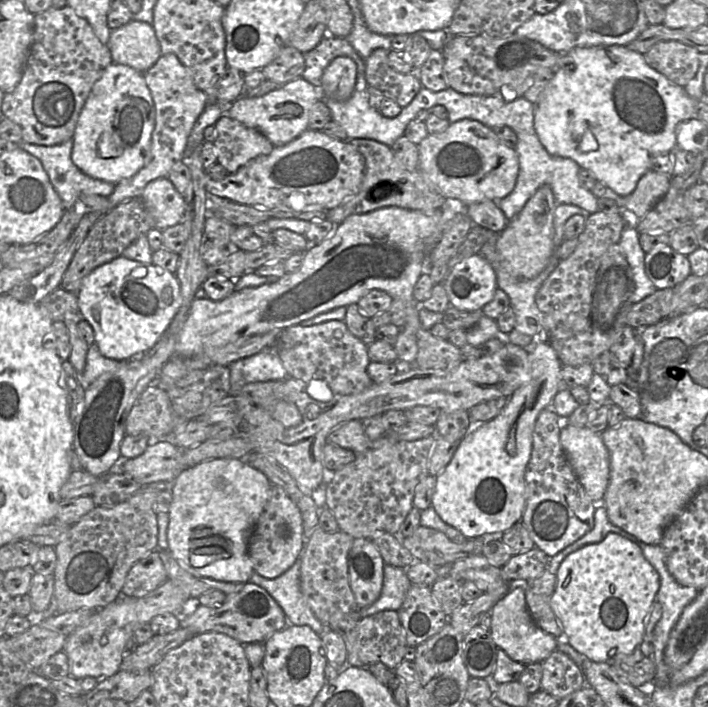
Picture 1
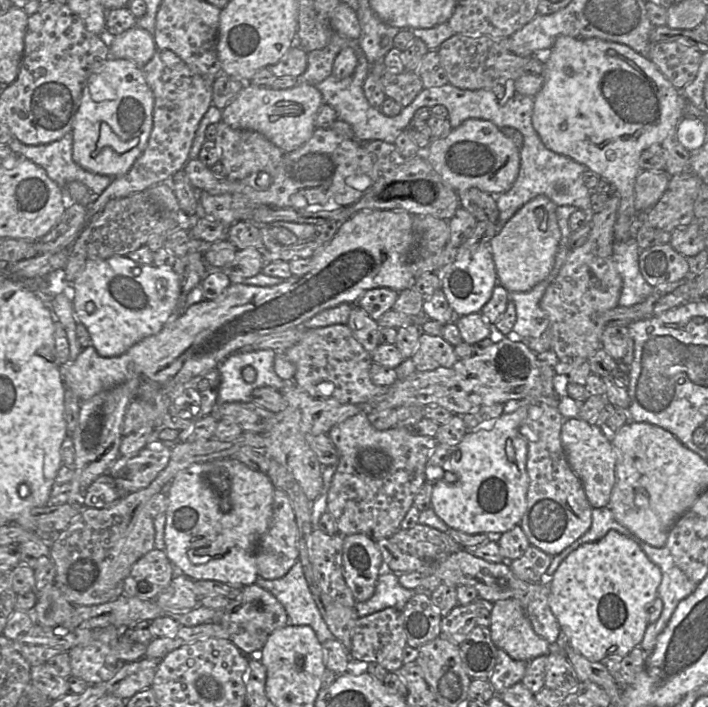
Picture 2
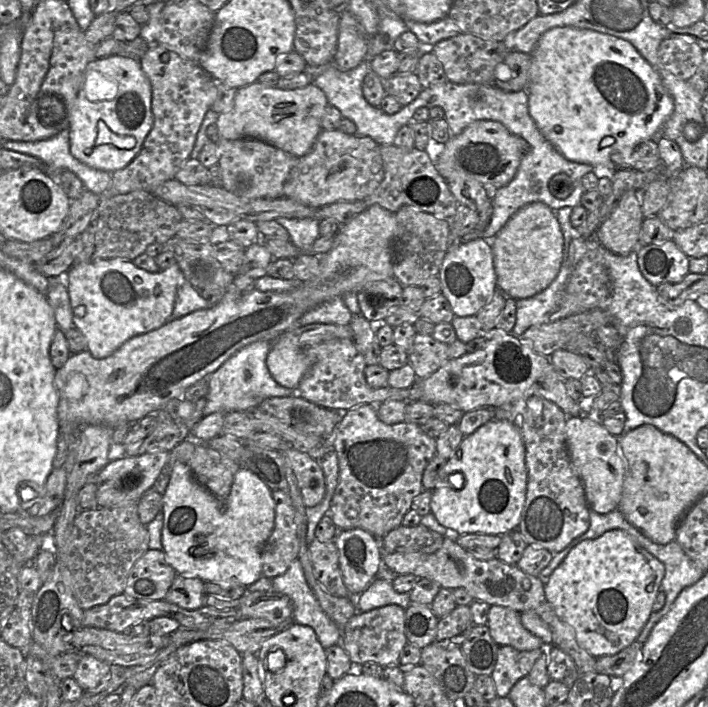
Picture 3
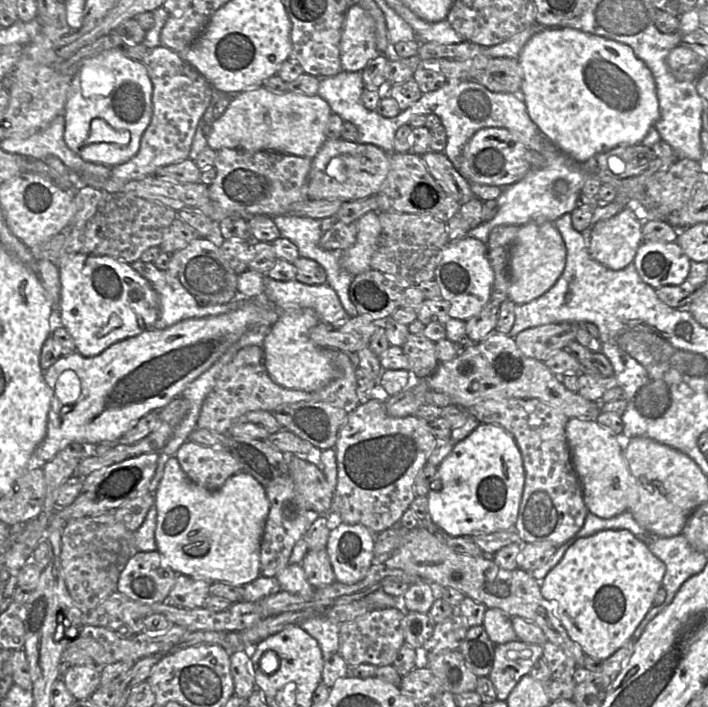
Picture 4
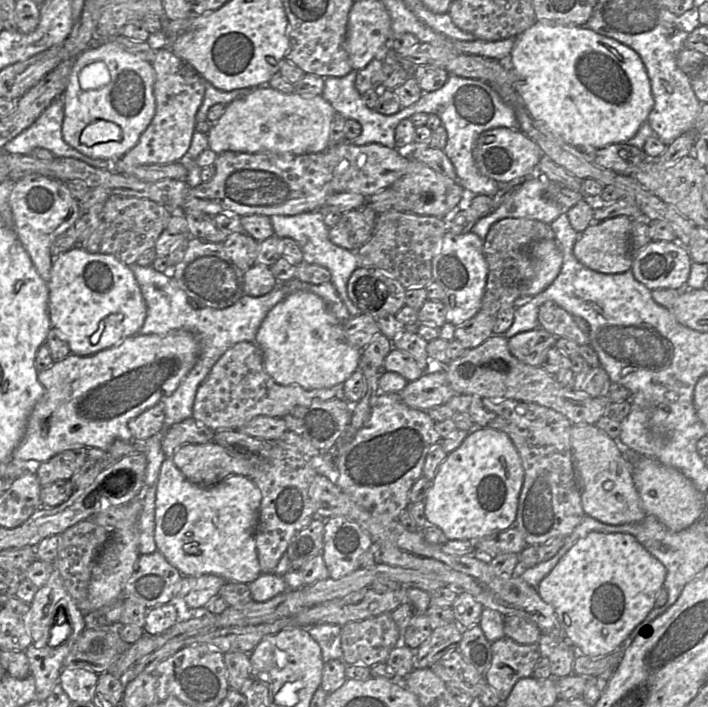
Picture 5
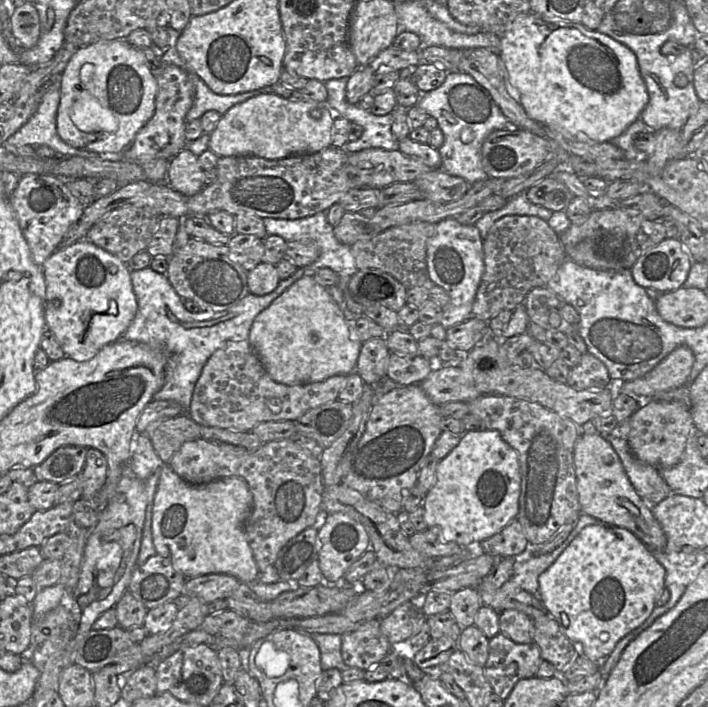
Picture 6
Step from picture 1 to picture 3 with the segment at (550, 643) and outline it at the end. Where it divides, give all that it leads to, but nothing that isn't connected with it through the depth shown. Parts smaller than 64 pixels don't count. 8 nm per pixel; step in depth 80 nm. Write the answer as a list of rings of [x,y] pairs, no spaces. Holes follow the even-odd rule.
[[[491,605],[489,608],[488,621],[486,626],[489,628],[491,638],[498,646],[511,646],[519,651],[531,651],[535,649],[542,649],[542,651],[544,651],[545,647],[547,649],[548,646],[553,646],[553,645],[544,645],[544,643],[538,637],[534,636],[528,630],[526,630],[521,622],[521,614],[510,608],[506,608],[499,605]]]

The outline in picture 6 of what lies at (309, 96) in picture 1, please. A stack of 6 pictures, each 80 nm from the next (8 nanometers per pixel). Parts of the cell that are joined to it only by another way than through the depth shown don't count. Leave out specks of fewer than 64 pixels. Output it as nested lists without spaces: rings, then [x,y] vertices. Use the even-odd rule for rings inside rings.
[[[276,93],[260,94],[234,105],[221,115],[215,129],[209,134],[209,149],[218,157],[257,156],[268,160],[314,154],[332,146],[332,126],[335,116],[327,101],[292,101]]]

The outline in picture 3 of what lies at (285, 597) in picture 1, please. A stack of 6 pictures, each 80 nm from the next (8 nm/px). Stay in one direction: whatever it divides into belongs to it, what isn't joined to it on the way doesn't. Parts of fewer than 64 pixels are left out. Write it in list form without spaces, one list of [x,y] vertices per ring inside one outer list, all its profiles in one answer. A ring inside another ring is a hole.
[[[292,561],[288,570],[271,579],[273,590],[288,596],[293,605],[292,623],[311,627],[326,650],[340,645],[341,630],[326,615],[304,576],[301,562]]]

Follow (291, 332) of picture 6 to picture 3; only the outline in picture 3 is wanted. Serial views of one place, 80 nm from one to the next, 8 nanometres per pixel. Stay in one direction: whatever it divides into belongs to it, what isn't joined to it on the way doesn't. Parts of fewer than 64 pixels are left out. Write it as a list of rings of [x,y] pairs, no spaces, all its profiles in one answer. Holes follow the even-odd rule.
[[[279,339],[274,341],[266,358],[267,368],[273,379],[282,387],[295,390],[302,378],[309,371],[311,364],[310,359],[306,356],[306,348],[301,348],[289,339]]]

